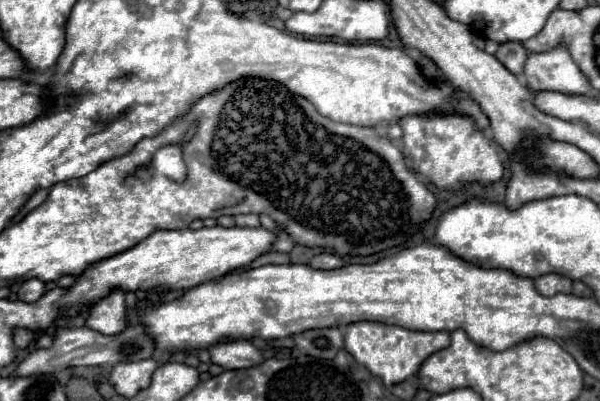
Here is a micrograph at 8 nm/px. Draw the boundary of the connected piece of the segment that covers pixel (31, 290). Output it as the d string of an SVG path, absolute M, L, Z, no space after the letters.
M29 279L29 281L25 281L25 283L21 285L21 289L19 289L19 299L25 301L25 303L33 303L33 301L37 301L43 293L45 293L43 281L39 281L39 279Z

